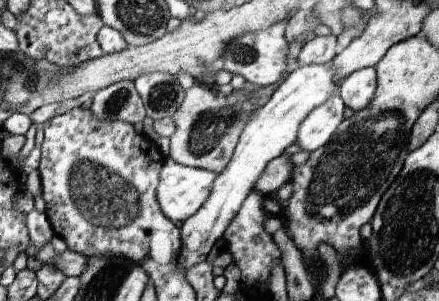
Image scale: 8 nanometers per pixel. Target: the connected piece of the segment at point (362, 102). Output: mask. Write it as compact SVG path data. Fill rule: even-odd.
M363 68L353 72L339 83L337 95L344 104L353 111L363 111L371 105L377 91L377 75L375 68Z

